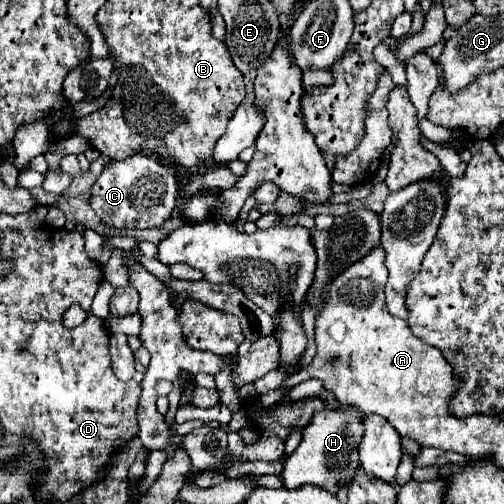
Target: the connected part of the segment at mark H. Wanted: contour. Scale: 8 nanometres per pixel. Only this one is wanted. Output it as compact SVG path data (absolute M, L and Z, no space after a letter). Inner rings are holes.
M324 409L316 413L310 425L302 431L302 443L284 461L284 487L296 489L306 483L320 485L338 493L338 481L348 483L358 465L358 443L362 439L362 411L358 409Z

